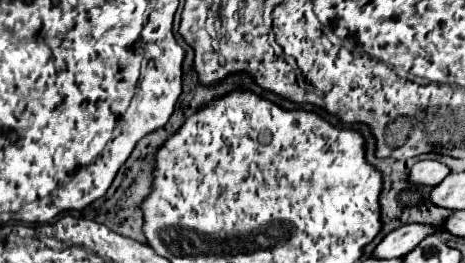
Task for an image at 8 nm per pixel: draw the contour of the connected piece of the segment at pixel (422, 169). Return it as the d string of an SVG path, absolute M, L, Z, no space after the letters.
M425 159L425 161L417 161L417 163L411 167L411 171L409 171L409 183L435 187L435 185L439 185L447 175L449 175L449 169L447 169L443 163Z

